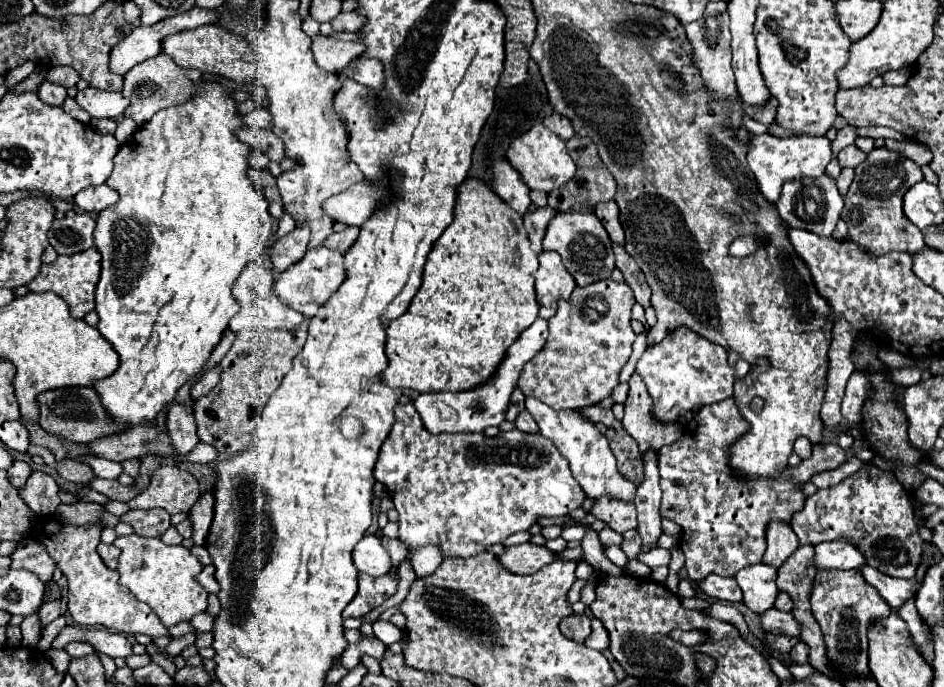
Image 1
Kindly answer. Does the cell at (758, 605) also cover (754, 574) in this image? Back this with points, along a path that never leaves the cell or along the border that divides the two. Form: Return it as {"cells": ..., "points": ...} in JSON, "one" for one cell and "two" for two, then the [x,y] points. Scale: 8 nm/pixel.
{"cells":"one","points":[[758,590]]}

